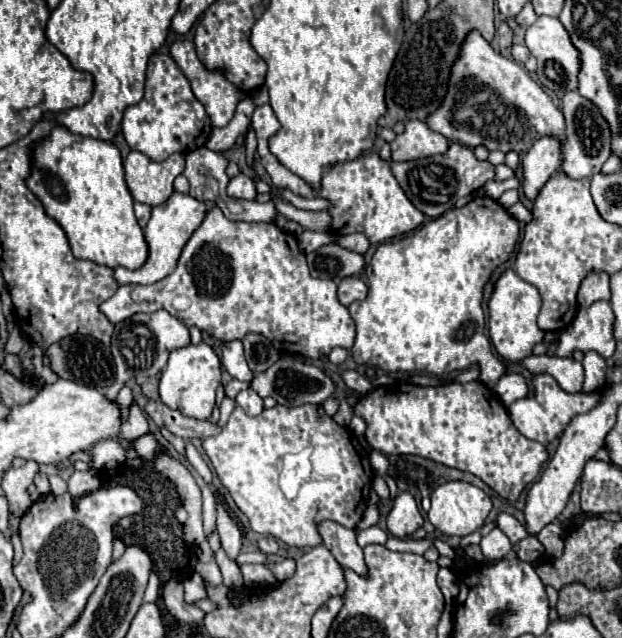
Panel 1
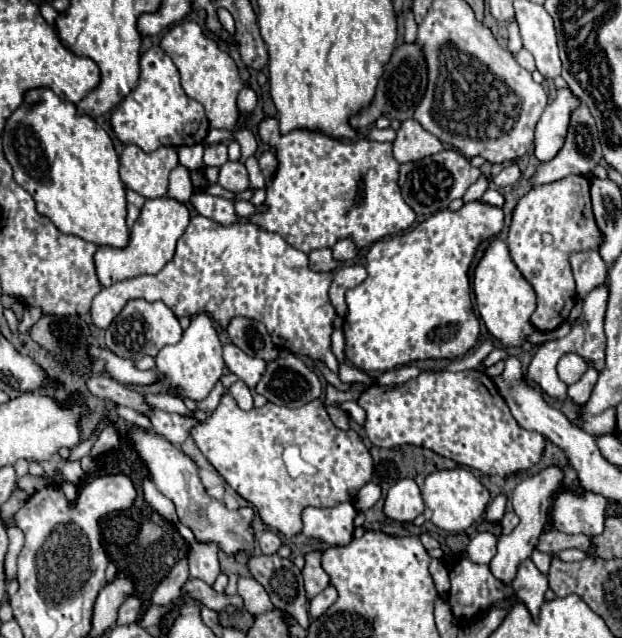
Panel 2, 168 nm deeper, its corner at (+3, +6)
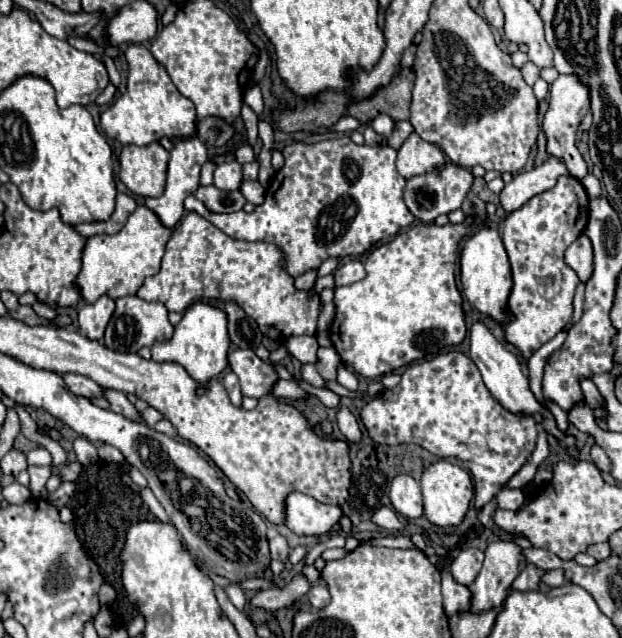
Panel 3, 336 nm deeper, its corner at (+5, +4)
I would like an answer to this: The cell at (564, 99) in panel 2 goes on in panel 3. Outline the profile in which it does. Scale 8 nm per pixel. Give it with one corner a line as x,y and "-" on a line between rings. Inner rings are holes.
561,74
553,84
551,84
551,100
549,100
549,110
543,118
543,130
547,134
547,152
551,156
557,156
565,162
567,170
571,176
577,180
583,180
587,176
587,164
581,158
577,146
575,146
575,134
581,118
589,112
589,88
577,80
577,76
565,76

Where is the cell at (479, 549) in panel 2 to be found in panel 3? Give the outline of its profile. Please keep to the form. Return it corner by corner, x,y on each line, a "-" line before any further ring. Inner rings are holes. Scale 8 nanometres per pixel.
465,548
459,552
459,556
451,562
449,566
449,572
453,574
453,578
463,584
463,586
469,586
479,570
481,570
481,564
483,564
483,552
479,548

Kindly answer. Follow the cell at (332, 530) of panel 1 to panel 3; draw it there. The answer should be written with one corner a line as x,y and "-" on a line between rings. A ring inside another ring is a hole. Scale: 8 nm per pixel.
291,492
285,498
285,524
299,536
321,536
341,518
339,506
321,504
315,498

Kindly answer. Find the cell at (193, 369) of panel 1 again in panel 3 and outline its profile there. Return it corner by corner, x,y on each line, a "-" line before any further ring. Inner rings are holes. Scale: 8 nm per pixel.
195,302
191,304
181,322
175,326
175,332
169,340
157,342
151,346
155,362
177,362
181,364
187,374
197,382
207,382
217,378
227,368
227,352
229,352
229,334
227,334
227,314
225,310
209,304
209,302

